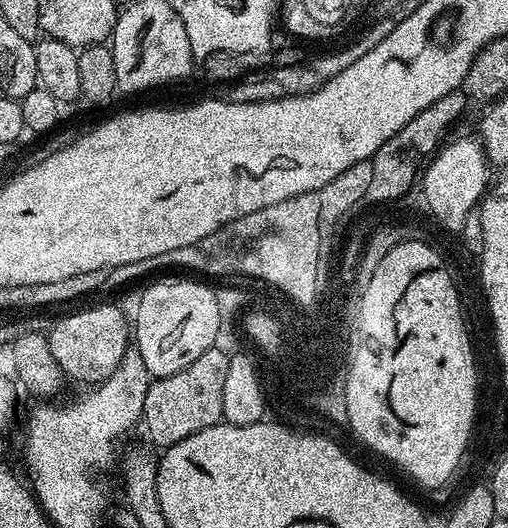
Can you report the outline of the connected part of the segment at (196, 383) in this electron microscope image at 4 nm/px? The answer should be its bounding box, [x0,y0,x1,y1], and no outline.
[141,345,230,448]

